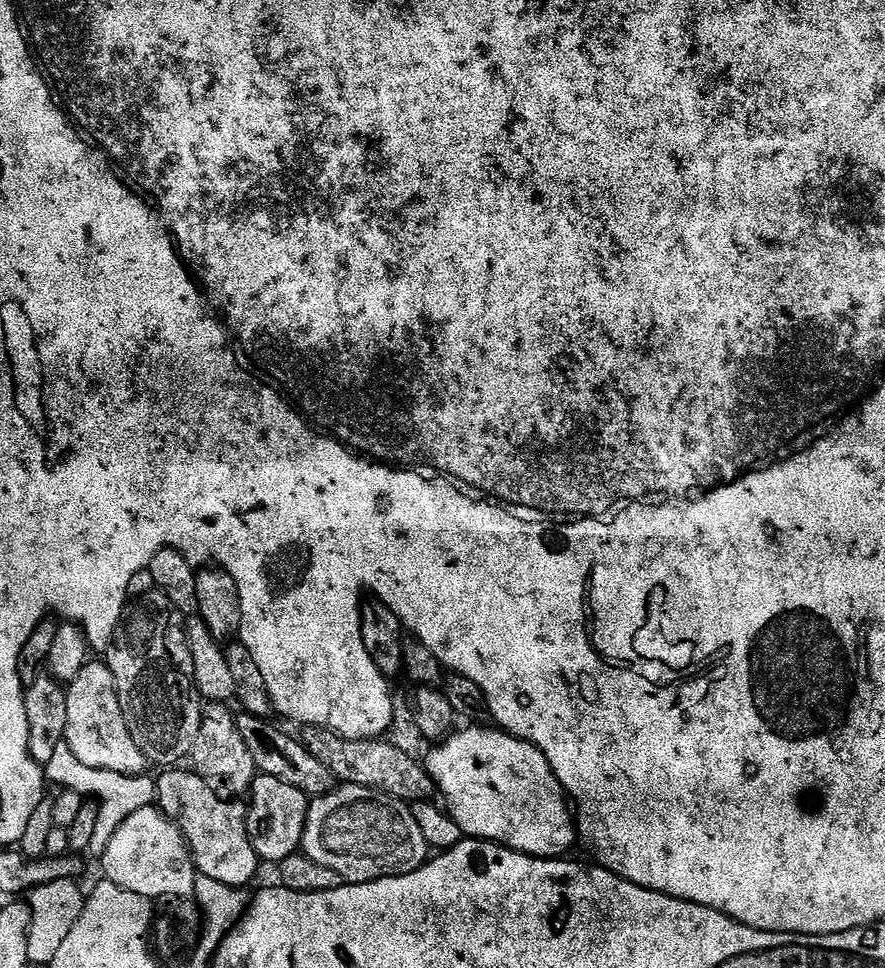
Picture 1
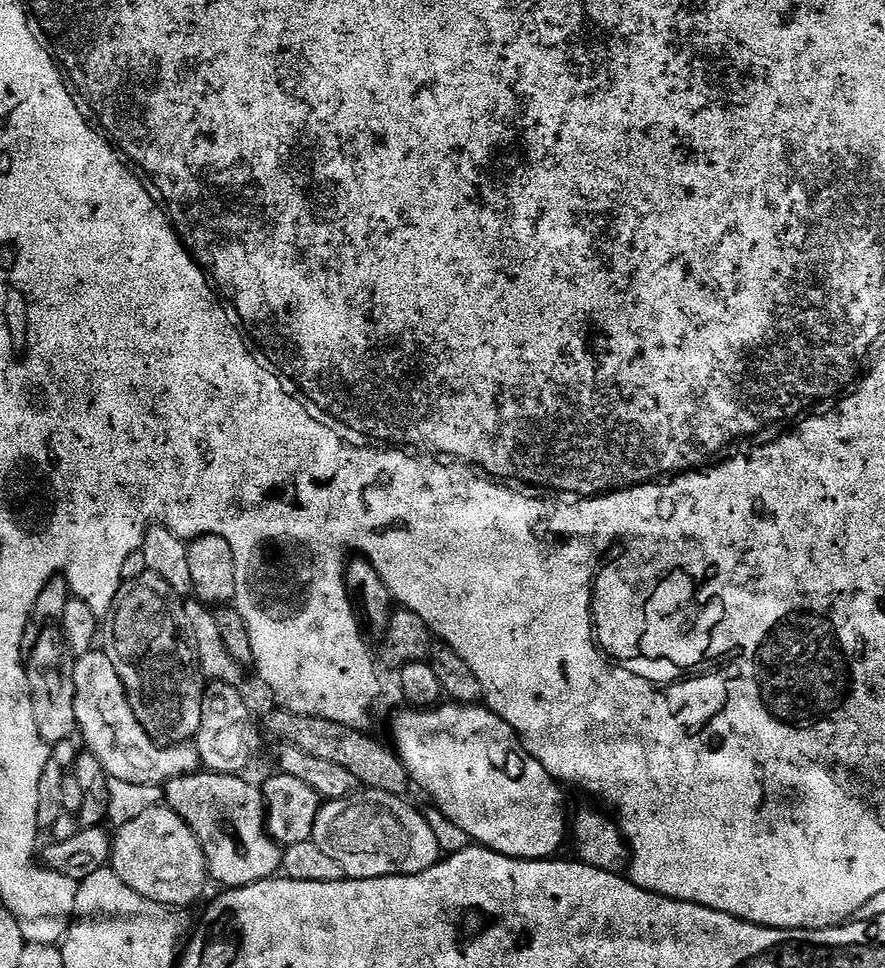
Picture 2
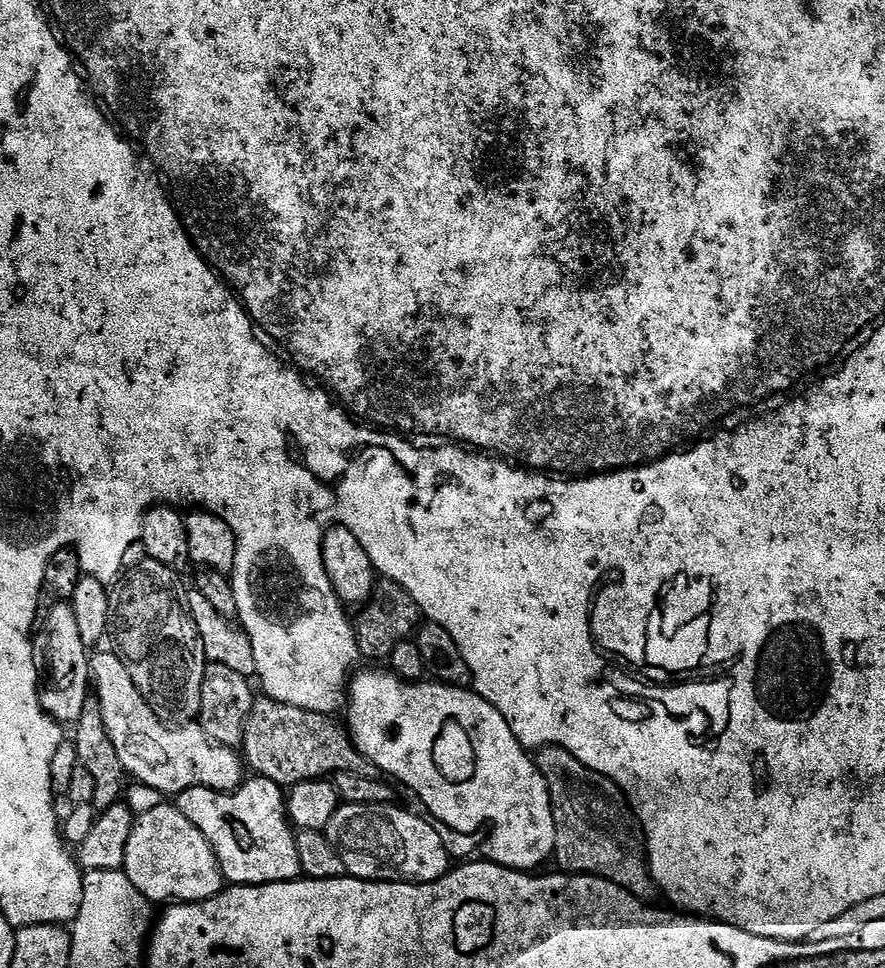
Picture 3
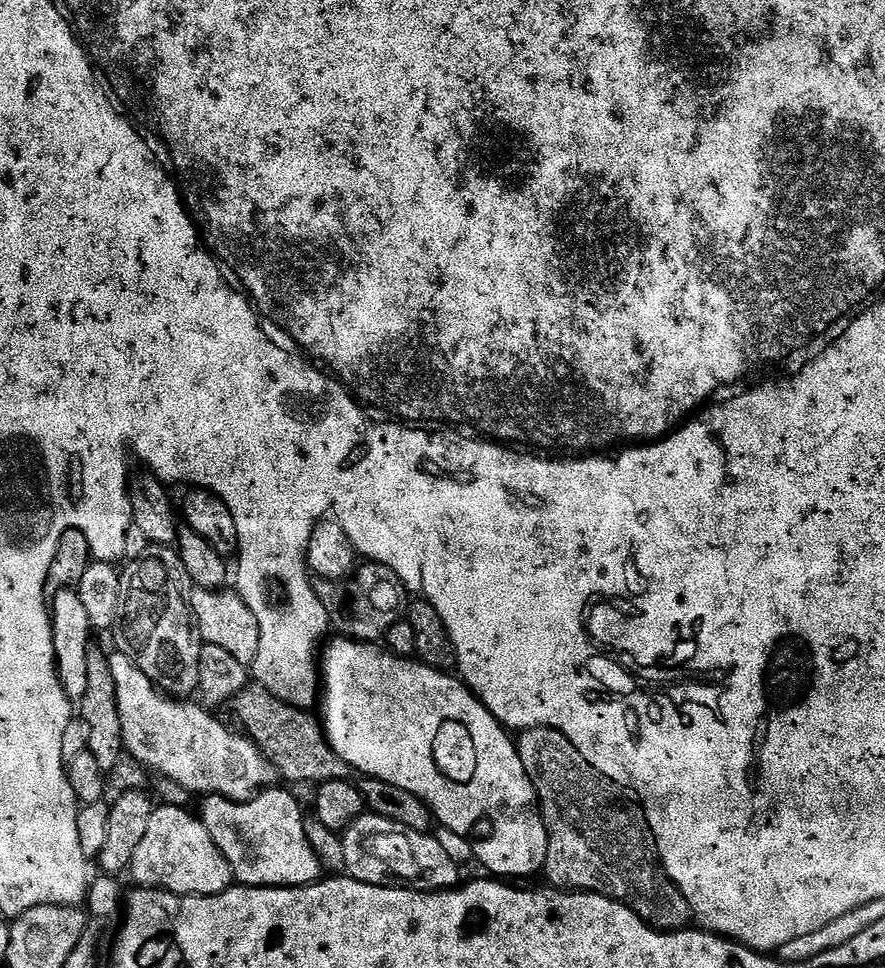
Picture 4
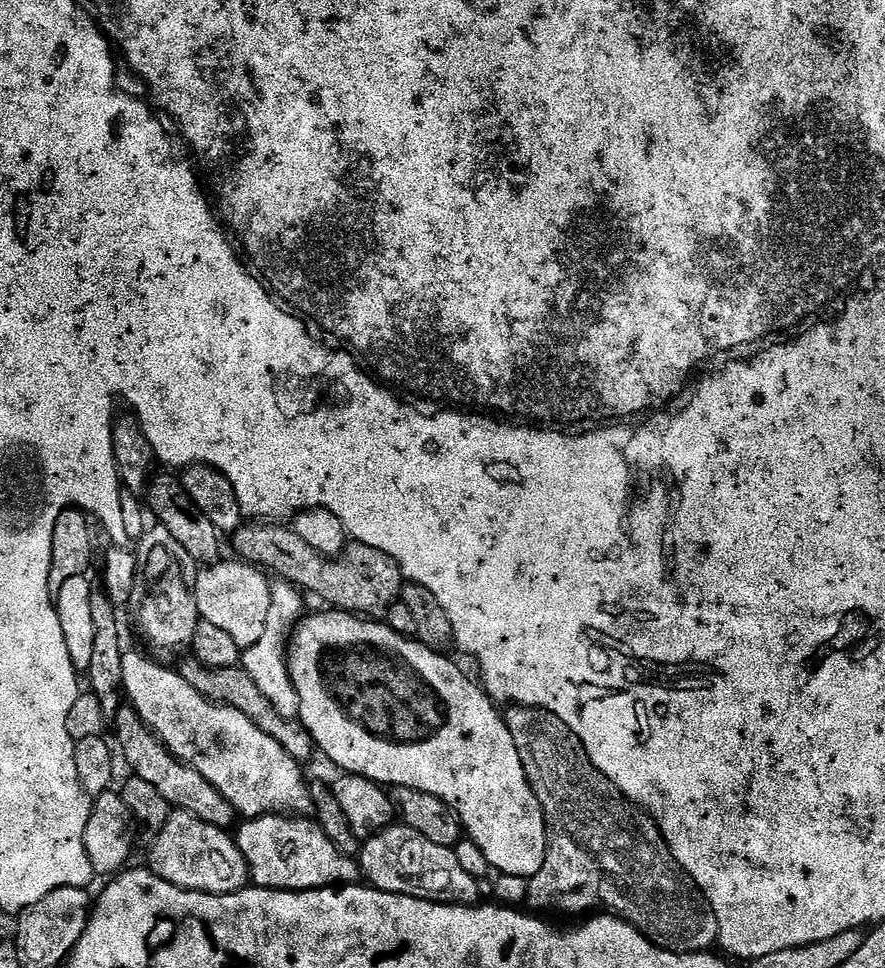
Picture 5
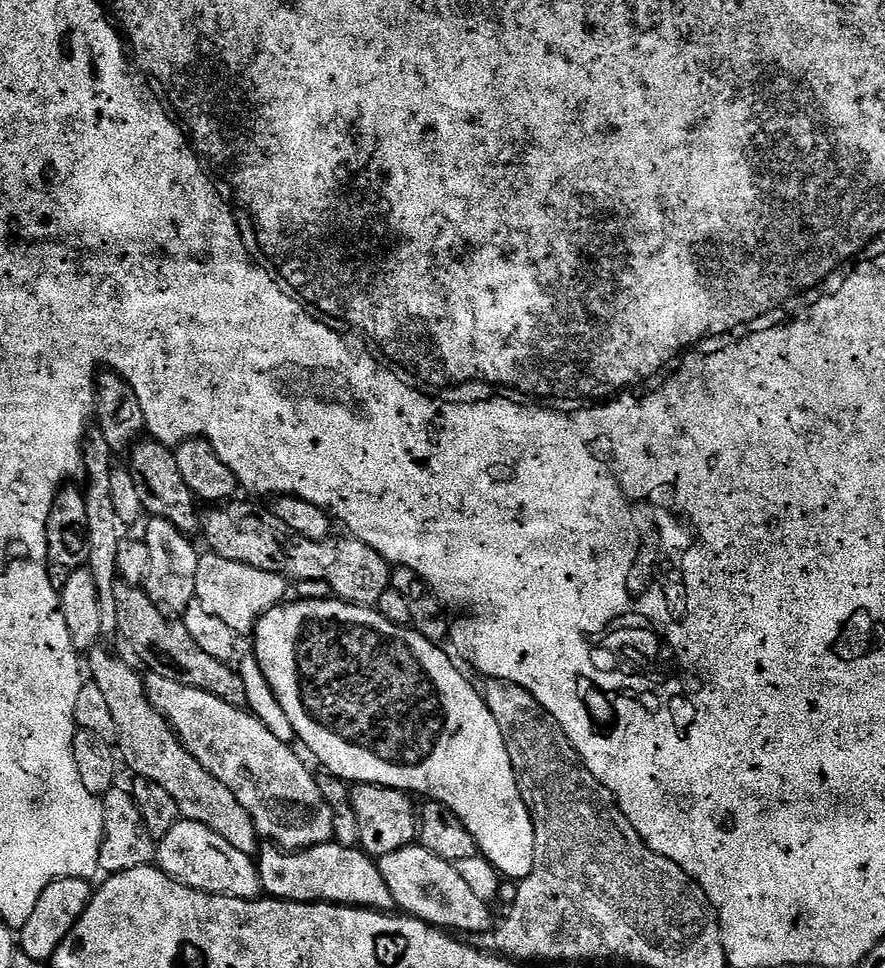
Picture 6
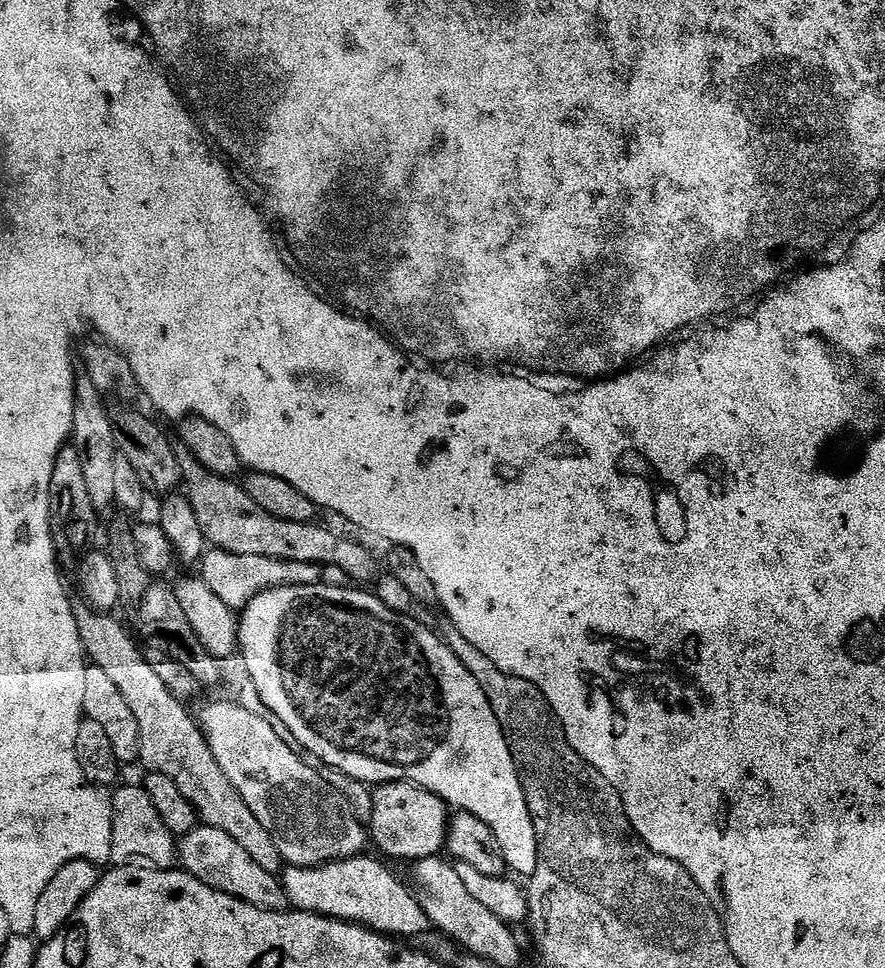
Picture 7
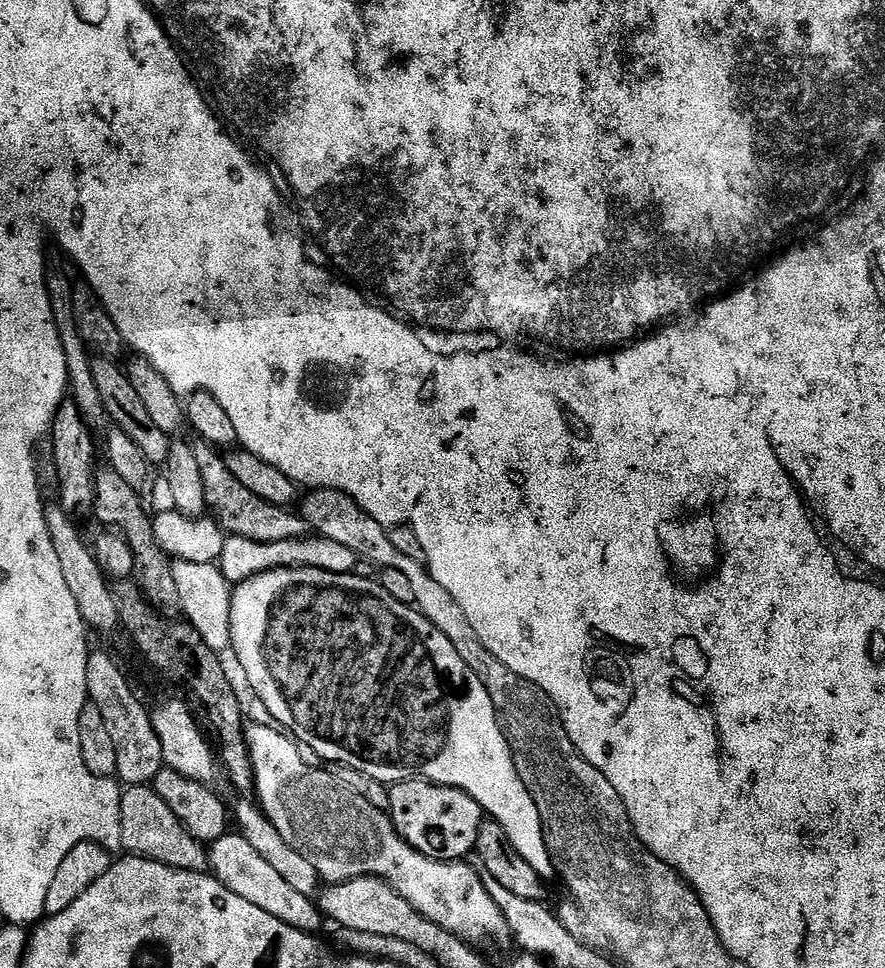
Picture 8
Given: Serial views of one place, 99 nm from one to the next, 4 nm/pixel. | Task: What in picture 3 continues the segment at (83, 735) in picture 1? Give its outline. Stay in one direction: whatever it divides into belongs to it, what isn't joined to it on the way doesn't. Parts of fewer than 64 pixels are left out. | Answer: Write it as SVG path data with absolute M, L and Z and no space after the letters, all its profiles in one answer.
M112 650L100 651L93 651L90 656L94 697L100 704L106 733L118 752L123 771L129 777L132 775L133 781L163 794L179 794L194 786L206 786L219 792L231 792L240 787L246 768L233 749L212 741L199 723L169 726L156 715L146 698L142 698L138 686L134 686L134 678L130 678L130 670L126 670L119 655Z

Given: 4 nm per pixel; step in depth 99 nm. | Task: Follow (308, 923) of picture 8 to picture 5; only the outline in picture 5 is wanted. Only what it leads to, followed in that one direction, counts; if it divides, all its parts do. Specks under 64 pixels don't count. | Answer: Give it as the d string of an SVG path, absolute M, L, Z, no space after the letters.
M176 810L169 815L166 826L159 828L155 836L156 841L152 844L147 863L150 871L166 882L191 892L209 892L215 896L239 892L249 883L246 862L235 839L225 829L210 826L189 812Z

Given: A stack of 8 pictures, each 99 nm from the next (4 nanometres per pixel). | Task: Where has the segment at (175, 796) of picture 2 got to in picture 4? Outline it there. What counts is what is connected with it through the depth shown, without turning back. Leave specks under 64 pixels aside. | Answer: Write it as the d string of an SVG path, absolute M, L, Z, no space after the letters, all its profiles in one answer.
M269 786L248 800L227 800L225 796L215 794L208 794L203 797L204 805L201 806L200 812L198 811L199 819L203 820L206 830L210 830L210 836L214 838L217 846L222 850L222 854L232 868L232 875L237 885L250 888L303 888L305 884L314 884L321 879L322 863L319 854L315 852L314 846L307 840L306 826L304 825L306 812L300 809L299 802L286 789L276 787Z

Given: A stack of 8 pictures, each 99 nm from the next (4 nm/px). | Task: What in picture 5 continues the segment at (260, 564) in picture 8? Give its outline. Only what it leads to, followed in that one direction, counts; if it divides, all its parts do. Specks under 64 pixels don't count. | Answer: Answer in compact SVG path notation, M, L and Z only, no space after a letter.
M231 559L201 567L194 576L194 591L201 621L222 630L243 650L254 646L268 629L272 590L269 577L259 567Z

